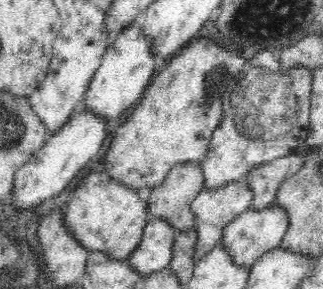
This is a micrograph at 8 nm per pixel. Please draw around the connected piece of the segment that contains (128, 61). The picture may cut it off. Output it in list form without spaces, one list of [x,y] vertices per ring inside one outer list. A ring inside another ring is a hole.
[[[140,19],[132,22],[131,26],[117,35],[115,41],[106,48],[100,67],[96,70],[85,92],[83,105],[108,122],[119,118],[119,114],[142,98],[142,94],[149,86],[155,72],[156,52],[154,50],[155,45],[151,42],[151,38],[143,34]]]

